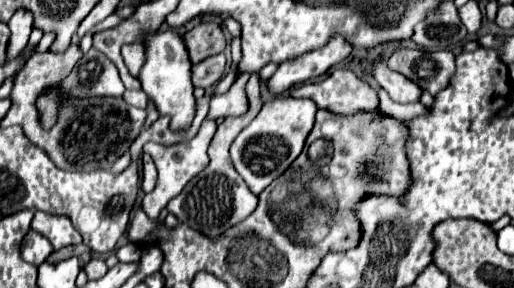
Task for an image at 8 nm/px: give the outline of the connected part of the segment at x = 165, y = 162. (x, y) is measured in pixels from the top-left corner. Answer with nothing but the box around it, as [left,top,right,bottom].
[142,121,216,219]

